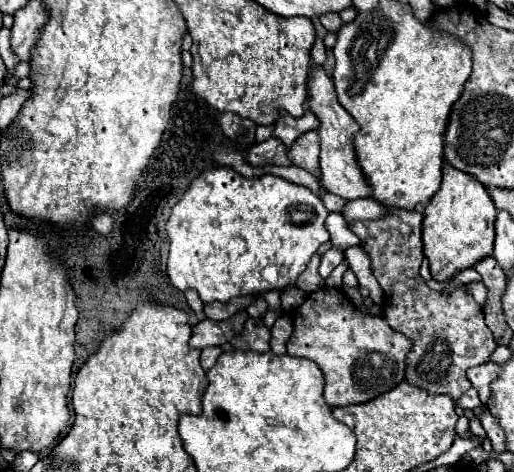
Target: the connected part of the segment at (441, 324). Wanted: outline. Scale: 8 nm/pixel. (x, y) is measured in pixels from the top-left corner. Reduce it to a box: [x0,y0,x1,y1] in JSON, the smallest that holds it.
[348,209,496,401]

